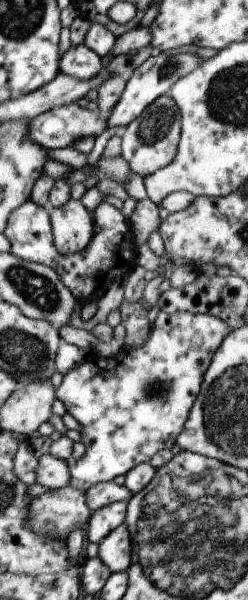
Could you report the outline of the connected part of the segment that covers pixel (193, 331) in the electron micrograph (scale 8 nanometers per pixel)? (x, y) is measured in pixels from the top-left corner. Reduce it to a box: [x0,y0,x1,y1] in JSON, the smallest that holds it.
[53,309,227,492]

